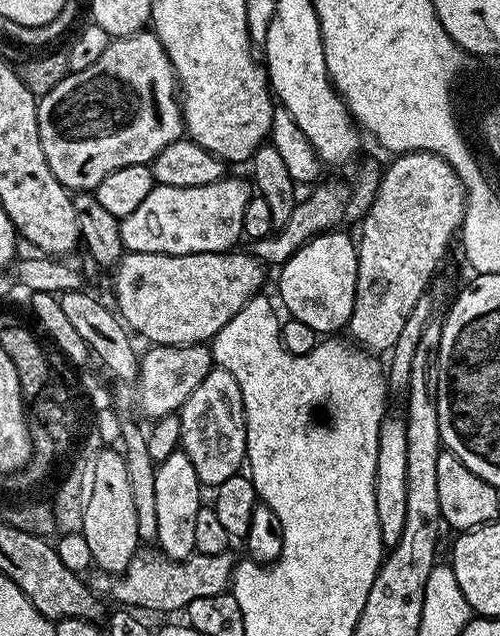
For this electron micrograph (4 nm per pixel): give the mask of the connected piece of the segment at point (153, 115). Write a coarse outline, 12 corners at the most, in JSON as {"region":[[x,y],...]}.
{"region":[[151,31],[36,106],[42,155],[69,191],[148,165],[186,133]]}

